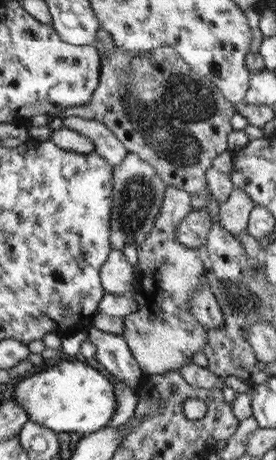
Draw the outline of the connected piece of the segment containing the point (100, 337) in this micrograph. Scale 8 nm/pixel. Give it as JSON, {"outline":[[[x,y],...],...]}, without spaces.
{"outline":[[[94,326],[88,329],[88,334],[90,341],[97,347],[93,362],[111,374],[115,381],[123,380],[131,387],[138,387],[144,374],[127,340],[123,336],[101,331]]]}

